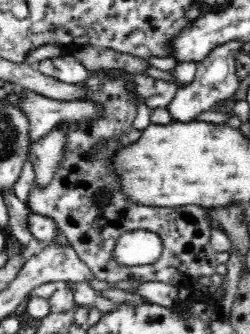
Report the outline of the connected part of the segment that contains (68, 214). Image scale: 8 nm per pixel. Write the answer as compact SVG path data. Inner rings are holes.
M90 77L88 88L90 88L90 97L86 100L92 100L104 106L106 113L98 121L80 121L80 123L62 123L61 125L68 130L68 145L64 159L60 161L60 167L56 169L56 175L48 187L37 189L35 185L30 190L28 206L32 212L49 217L54 221L58 230L66 234L70 240L71 247L76 251L78 257L87 265L94 276L100 280L116 283L118 281L137 281L138 284L148 283L148 281L164 281L168 285L181 287L190 287L197 284L200 277L210 277L216 273L218 260L216 260L216 250L211 246L210 234L211 223L208 221L207 211L196 205L186 205L179 207L151 207L150 205L138 205L132 199L129 199L122 188L122 178L114 166L114 157L116 153L126 147L127 133L132 130L134 117L136 115L135 100L130 103L127 101L126 85L132 82L117 80L98 80L96 77ZM145 229L160 236L163 243L163 254L156 263L148 265L122 265L116 256L114 250L118 239L123 233Z

